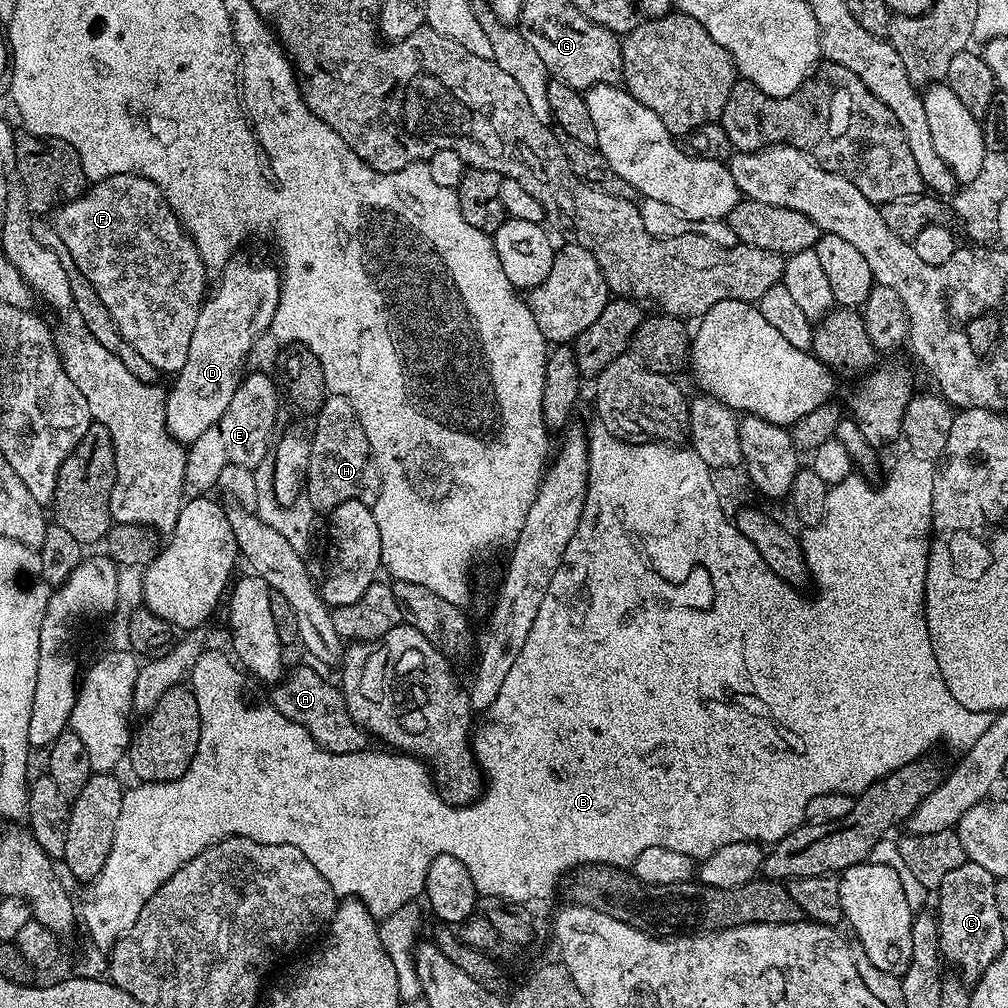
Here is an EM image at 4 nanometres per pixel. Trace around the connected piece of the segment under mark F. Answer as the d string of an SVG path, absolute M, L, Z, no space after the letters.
M118 174L95 181L84 195L68 200L55 209L55 216L54 225L63 245L70 250L78 270L94 284L122 338L160 374L180 372L182 366L186 366L190 334L194 334L194 322L198 322L200 306L206 299L204 283L209 273L198 254L196 243L185 232L162 190L141 176Z

